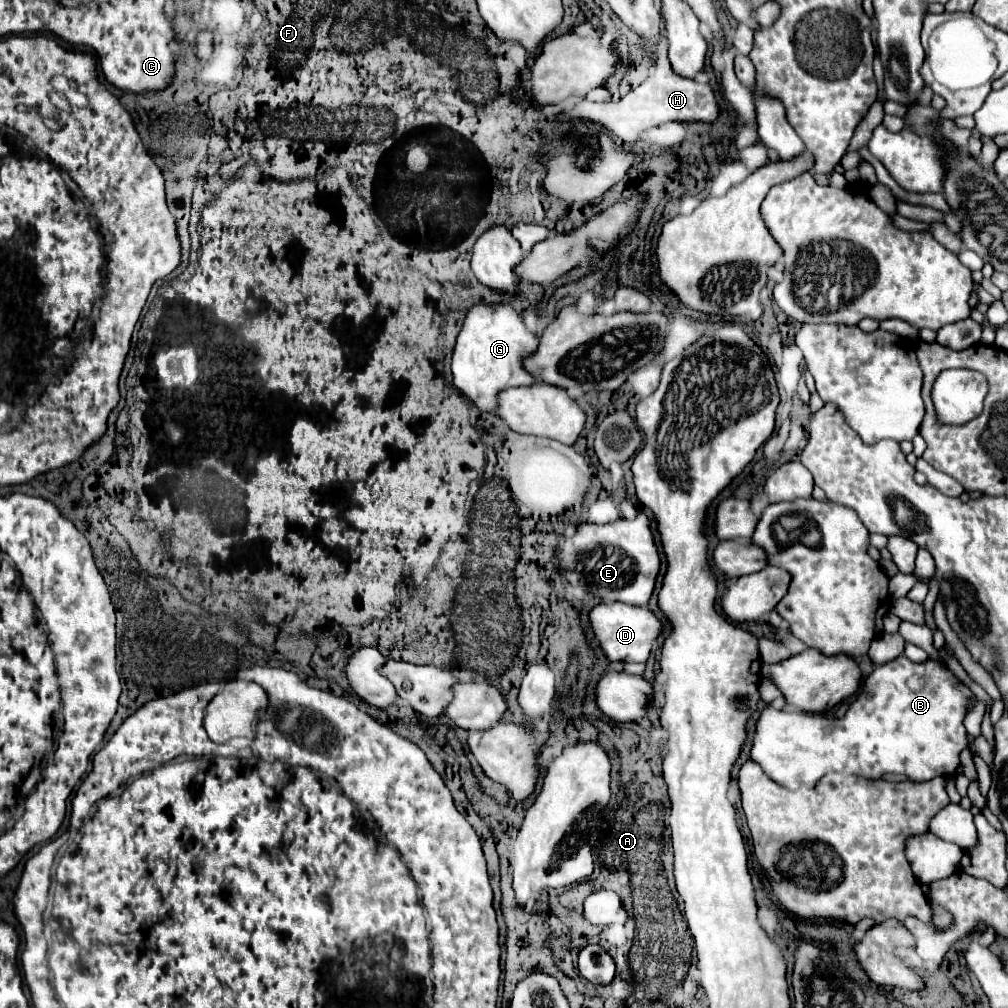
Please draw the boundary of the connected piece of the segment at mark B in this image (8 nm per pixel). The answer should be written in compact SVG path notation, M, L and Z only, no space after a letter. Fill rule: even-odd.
M905 655L897 657L897 661L889 661L885 665L875 665L875 669L871 671L871 675L865 677L863 681L863 687L857 695L857 699L849 705L845 717L828 717L821 713L803 713L803 711L787 711L773 709L773 707L765 707L757 719L757 725L755 725L755 735L753 735L753 747L751 747L751 759L755 763L761 765L761 769L767 773L767 777L771 777L773 781L777 781L779 785L783 785L785 789L789 791L805 791L805 789L813 789L819 779L829 773L829 771L847 771L847 773L853 773L855 777L865 777L865 779L881 779L883 773L905 773L911 781L929 781L937 775L955 775L955 769L959 765L959 753L961 749L967 747L967 731L963 727L963 717L965 717L965 711L967 711L967 703L969 703L969 697L971 697L971 691L949 671L945 669L943 665L939 665L937 661L925 661L925 663L913 663L909 661Z

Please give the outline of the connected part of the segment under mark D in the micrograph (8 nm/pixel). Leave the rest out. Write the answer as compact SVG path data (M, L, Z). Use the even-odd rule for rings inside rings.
M599 603L589 611L589 627L601 645L607 661L623 661L623 663L645 663L651 645L655 643L661 623L655 613L647 607L635 607L625 603Z

